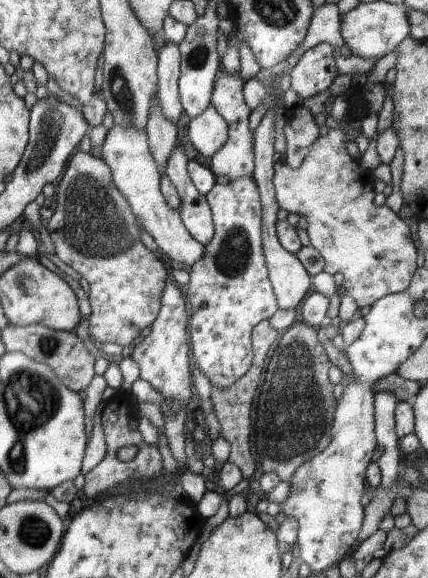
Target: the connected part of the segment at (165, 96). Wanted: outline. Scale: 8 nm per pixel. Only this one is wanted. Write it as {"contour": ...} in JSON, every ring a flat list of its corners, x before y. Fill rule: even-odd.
{"contour":[[165,42,157,52,157,98,166,118,175,123,174,127,177,127,176,123,180,115,183,115,178,87,180,63,181,53,178,44]]}

